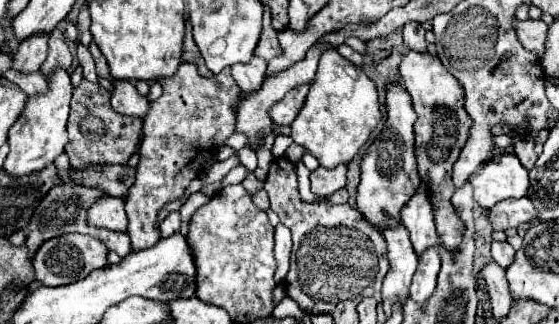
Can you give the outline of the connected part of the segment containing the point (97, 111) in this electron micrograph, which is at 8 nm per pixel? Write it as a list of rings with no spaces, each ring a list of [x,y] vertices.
[[[83,81],[71,97],[71,115],[67,123],[69,143],[65,153],[69,155],[71,167],[89,167],[91,163],[127,163],[129,157],[135,153],[141,137],[143,121],[135,117],[117,115],[111,107],[111,95],[97,83]]]

